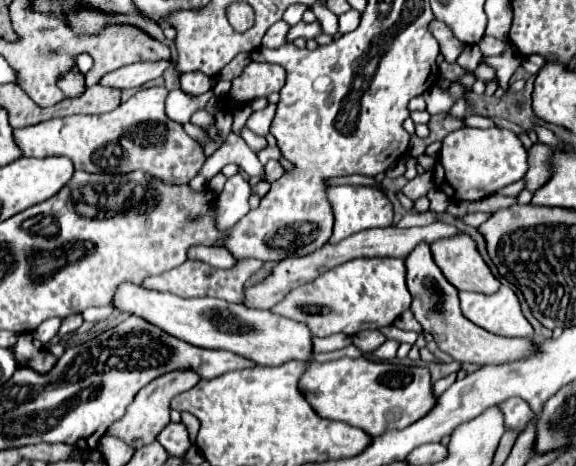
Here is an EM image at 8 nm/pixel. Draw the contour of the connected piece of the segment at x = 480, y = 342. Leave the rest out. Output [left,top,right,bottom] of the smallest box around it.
[406,244,534,364]

